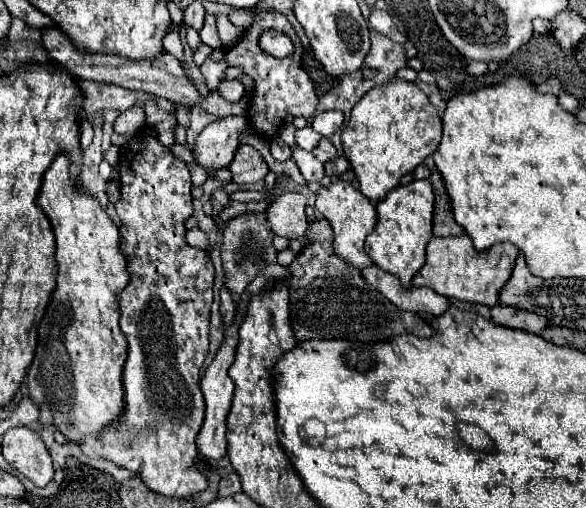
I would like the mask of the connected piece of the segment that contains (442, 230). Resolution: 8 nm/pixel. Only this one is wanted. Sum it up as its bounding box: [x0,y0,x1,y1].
[431,168,463,236]

